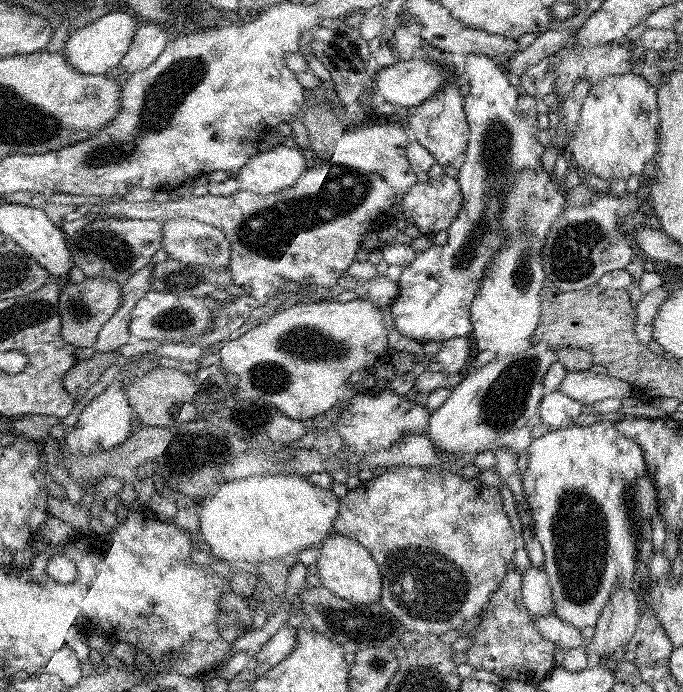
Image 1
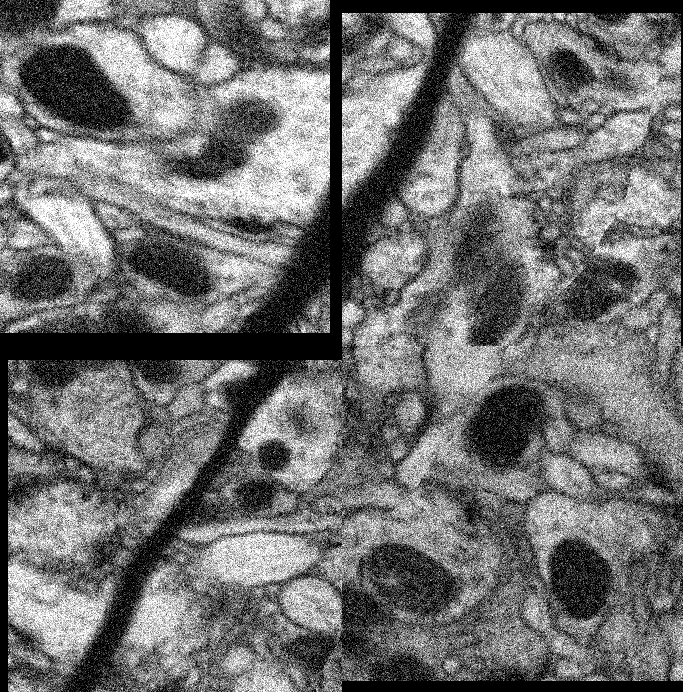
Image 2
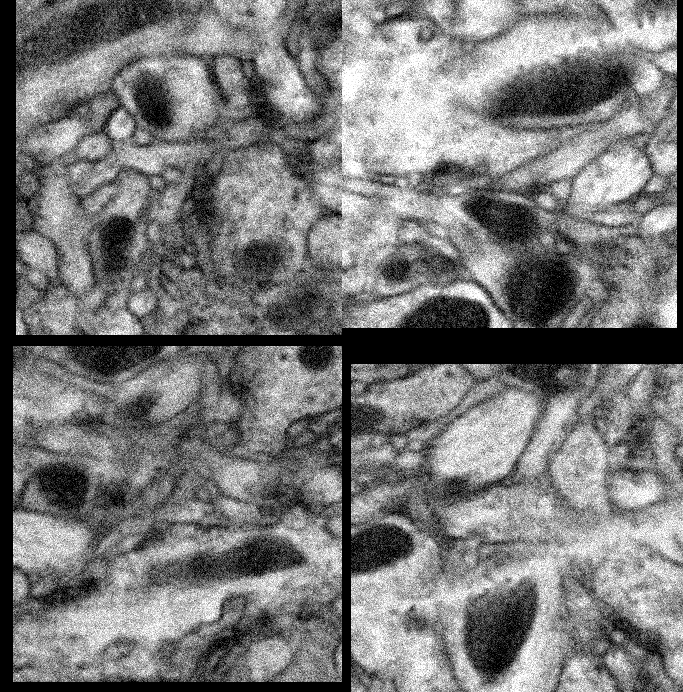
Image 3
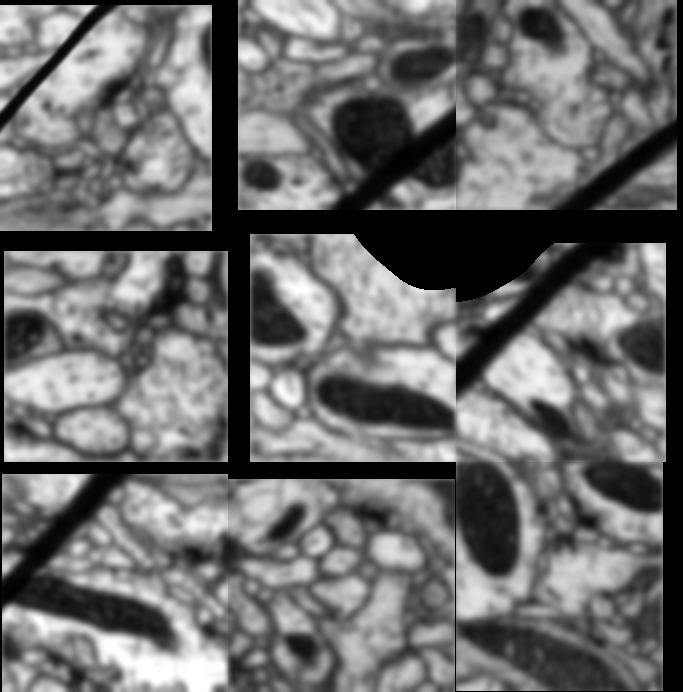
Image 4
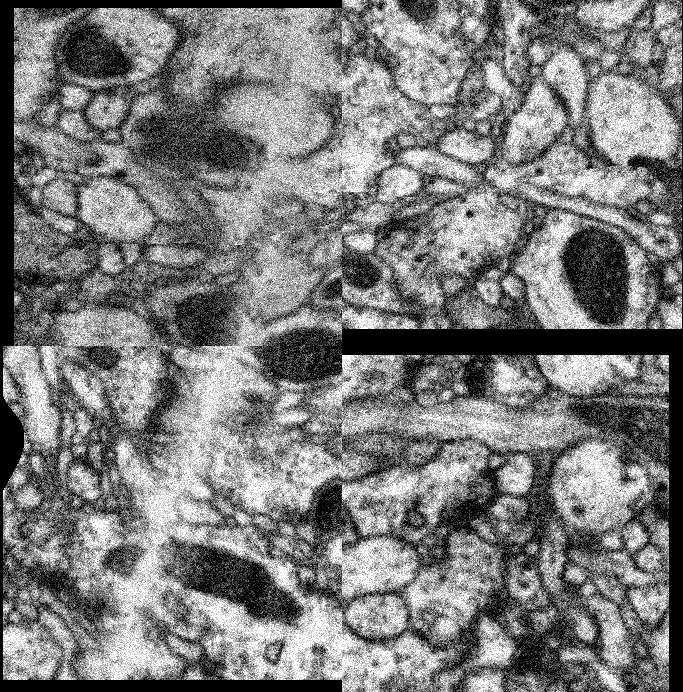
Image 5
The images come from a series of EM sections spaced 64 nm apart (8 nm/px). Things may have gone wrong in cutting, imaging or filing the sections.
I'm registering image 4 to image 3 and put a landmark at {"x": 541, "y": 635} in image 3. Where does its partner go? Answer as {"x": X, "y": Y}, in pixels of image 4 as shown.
{"x": 200, "y": 84}

